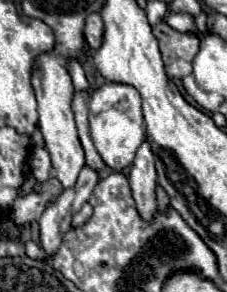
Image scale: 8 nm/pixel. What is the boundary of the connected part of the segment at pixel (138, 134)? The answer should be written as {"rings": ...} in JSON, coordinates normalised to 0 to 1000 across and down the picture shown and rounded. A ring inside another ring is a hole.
{"rings":[[[467,277],[449,298],[432,298],[396,332],[388,366],[388,414],[396,414],[396,469],[449,538],[449,551],[485,579],[555,579],[581,565],[581,538],[599,531],[599,510],[634,483],[634,401],[626,401],[626,346],[617,318],[555,284],[493,284]]]}

